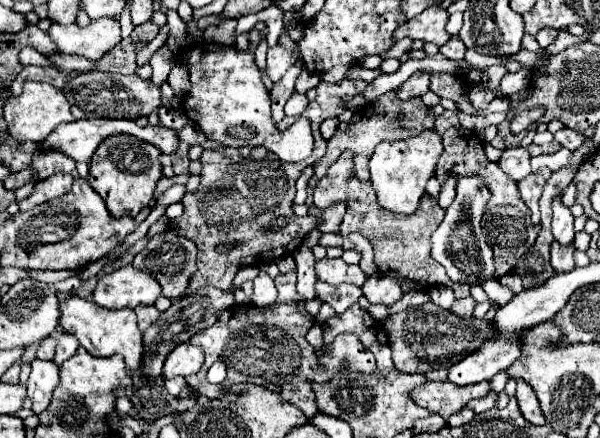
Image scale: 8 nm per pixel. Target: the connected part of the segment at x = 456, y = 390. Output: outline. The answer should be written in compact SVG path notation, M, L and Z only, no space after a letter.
M426 381L424 385L412 391L412 399L416 405L440 415L442 419L448 419L450 415L466 407L468 401L486 397L490 391L492 391L490 381L480 381L476 385L464 385L464 387L452 385L448 381L444 383Z

